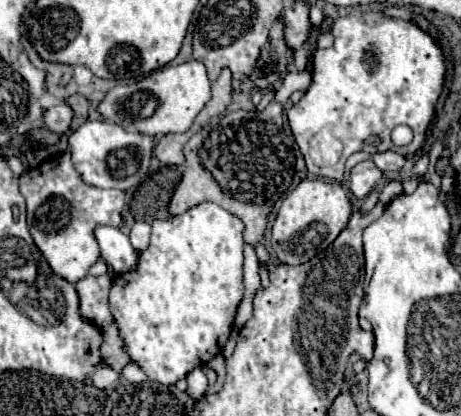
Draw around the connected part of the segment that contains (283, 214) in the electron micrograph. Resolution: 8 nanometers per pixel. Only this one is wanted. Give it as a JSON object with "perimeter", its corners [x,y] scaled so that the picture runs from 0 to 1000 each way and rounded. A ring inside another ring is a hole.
{"perimeter":[[[651,435],[651,445],[616,478],[603,522],[590,541],[590,594],[599,618],[620,637],[651,637],[703,603],[755,541],[764,488],[751,454],[725,435]]]}

